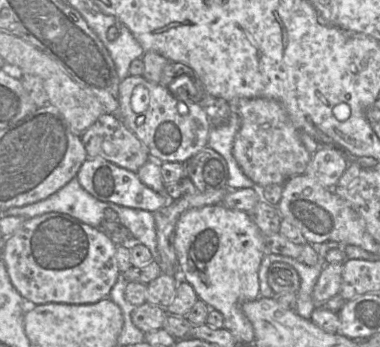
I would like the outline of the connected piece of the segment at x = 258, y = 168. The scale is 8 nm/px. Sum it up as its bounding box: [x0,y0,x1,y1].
[232,98,312,188]

